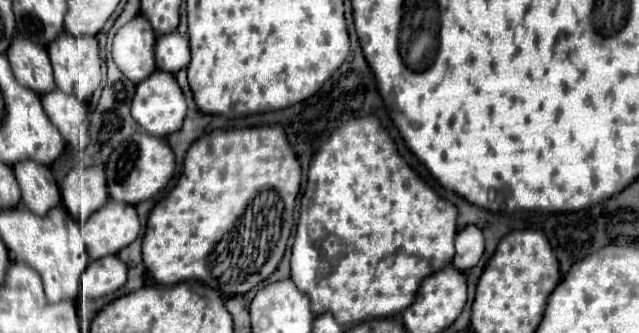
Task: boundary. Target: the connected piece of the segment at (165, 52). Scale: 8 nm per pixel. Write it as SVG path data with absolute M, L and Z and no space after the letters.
M178 31L158 35L156 39L156 67L178 73L190 61L190 47L188 37L180 35Z

